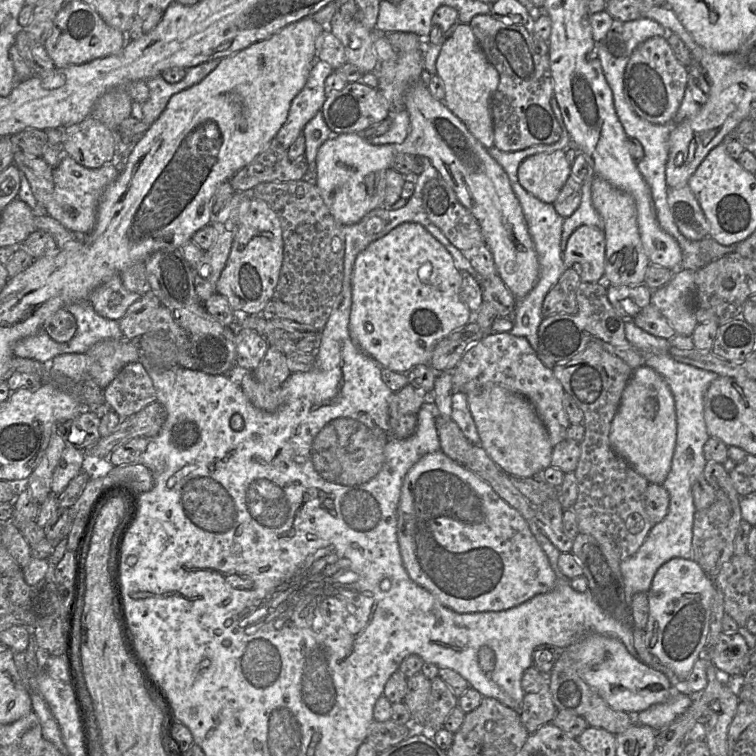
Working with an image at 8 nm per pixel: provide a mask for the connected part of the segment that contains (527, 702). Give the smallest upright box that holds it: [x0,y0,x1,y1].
[520,677,556,734]

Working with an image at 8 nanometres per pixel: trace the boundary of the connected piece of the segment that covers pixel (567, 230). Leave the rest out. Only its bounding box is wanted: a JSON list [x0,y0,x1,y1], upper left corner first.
[561,171,604,252]

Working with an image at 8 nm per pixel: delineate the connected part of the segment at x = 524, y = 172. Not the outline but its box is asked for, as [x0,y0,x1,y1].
[518,145,571,204]

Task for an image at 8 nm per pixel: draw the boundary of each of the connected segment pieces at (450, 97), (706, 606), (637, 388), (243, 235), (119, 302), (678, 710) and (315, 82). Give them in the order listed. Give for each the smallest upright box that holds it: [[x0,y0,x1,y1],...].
[[436,24,499,148],[644,558,717,681],[609,366,676,484],[216,197,283,314],[88,274,141,321],[632,691,692,731],[276,59,334,149]]

